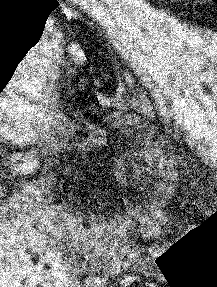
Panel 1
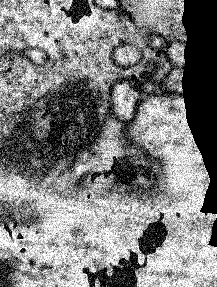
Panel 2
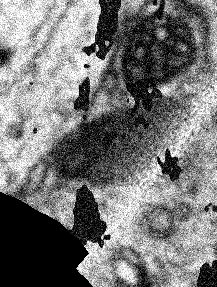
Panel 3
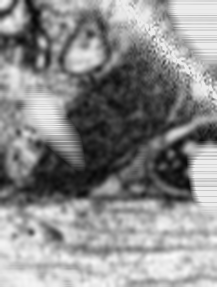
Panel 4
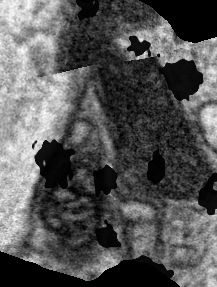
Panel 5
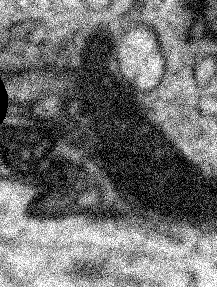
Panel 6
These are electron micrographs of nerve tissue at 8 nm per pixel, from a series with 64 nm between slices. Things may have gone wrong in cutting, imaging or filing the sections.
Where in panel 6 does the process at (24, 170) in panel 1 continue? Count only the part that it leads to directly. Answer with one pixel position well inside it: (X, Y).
(47, 109)

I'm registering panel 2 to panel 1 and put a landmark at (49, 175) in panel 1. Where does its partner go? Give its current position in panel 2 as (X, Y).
(99, 99)

